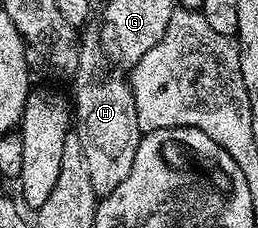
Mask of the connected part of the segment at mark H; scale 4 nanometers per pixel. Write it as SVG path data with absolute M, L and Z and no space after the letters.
M83 34L80 39L79 67L72 78L74 95L72 94L72 119L76 124L76 134L84 149L84 165L88 165L88 181L92 181L95 196L101 197L112 193L128 173L132 173L132 161L136 161L136 149L140 145L144 132L140 129L140 121L136 117L136 101L132 97L132 89L125 78L122 79L113 70L106 71L108 60L102 52L102 43L97 34Z

